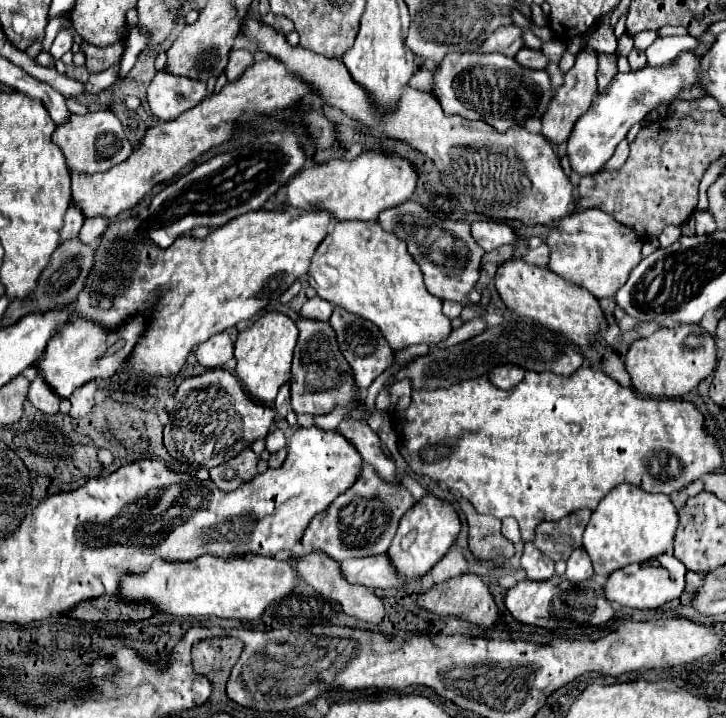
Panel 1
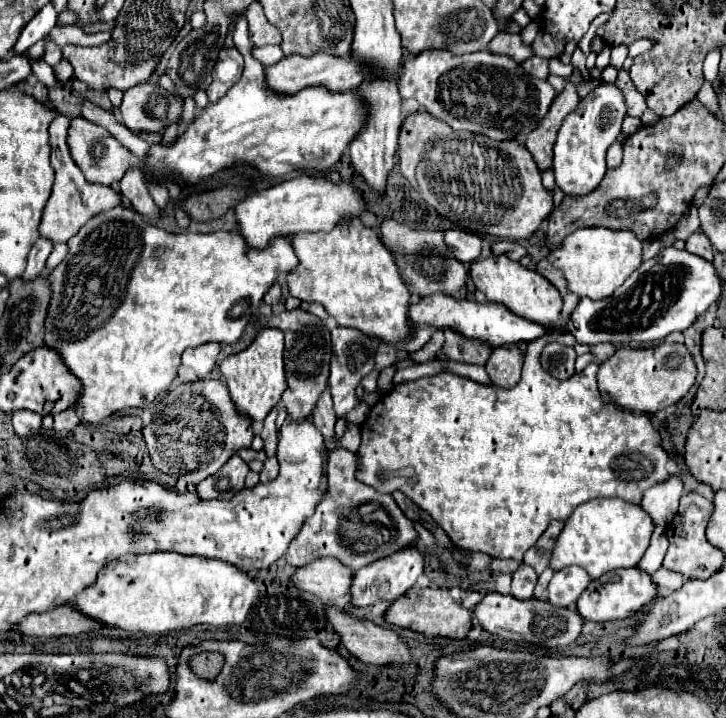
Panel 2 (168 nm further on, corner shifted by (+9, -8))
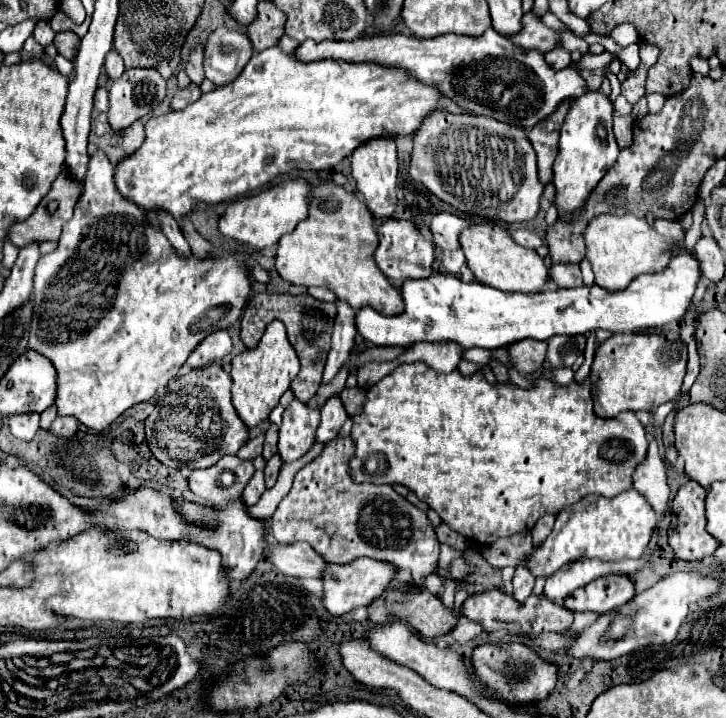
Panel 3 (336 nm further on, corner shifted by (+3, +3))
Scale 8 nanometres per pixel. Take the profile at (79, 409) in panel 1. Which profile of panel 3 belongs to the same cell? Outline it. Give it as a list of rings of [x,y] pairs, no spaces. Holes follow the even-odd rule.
[[[64,416],[64,418],[56,418],[54,422],[52,422],[52,426],[50,426],[50,432],[54,434],[54,436],[62,436],[62,438],[72,438],[74,434],[76,434],[76,430],[80,428],[80,422],[76,422],[74,418],[70,418],[70,416]]]

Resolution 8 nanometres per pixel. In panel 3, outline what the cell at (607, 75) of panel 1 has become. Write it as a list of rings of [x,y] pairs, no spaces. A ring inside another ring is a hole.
[[[582,68],[580,74],[586,78],[588,88],[592,88],[592,90],[600,90],[602,80],[604,80],[604,76],[606,76],[606,68],[602,68],[602,70],[588,70],[588,68]]]

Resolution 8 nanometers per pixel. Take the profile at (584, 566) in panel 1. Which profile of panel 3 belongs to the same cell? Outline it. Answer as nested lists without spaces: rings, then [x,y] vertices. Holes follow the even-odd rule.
[[[646,556],[642,560],[618,560],[618,562],[604,562],[596,558],[582,558],[562,566],[558,572],[546,578],[544,596],[548,596],[554,604],[562,604],[562,600],[572,594],[576,588],[590,584],[592,580],[608,574],[632,574],[642,568]]]

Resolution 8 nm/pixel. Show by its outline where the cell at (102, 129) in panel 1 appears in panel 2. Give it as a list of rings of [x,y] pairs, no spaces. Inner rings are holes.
[[[74,117],[68,127],[68,147],[74,163],[80,167],[84,177],[90,183],[102,183],[102,185],[112,185],[122,179],[122,175],[136,165],[136,157],[122,145],[118,143],[104,127],[84,119],[84,117]]]

